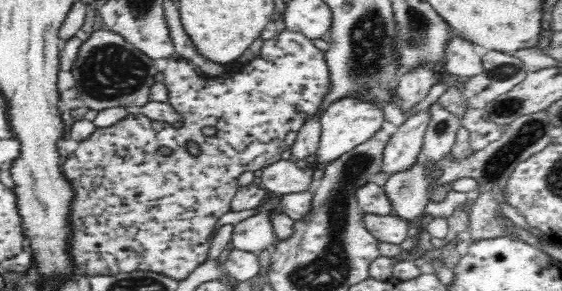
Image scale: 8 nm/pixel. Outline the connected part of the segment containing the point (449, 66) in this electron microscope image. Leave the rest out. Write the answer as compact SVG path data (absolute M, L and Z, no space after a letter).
M454 37L445 52L445 70L455 78L471 77L484 72L483 55L487 53L469 40Z

